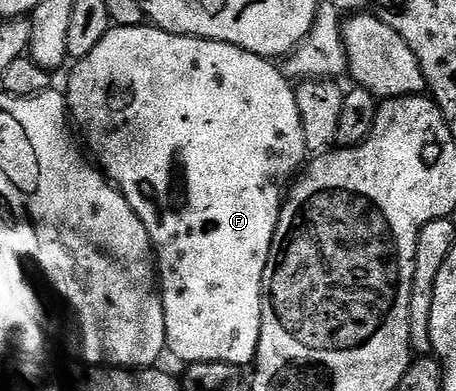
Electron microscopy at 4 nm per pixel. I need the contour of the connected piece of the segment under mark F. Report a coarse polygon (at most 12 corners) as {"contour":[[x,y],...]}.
{"contour":[[148,24],[67,113],[153,240],[165,343],[245,367],[307,157],[268,57]]}

